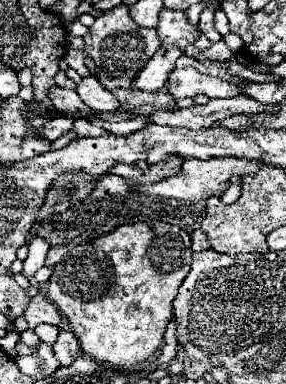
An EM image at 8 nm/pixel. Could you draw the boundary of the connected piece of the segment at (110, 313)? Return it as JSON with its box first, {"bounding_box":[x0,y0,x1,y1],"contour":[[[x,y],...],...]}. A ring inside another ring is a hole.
{"bounding_box":[48,223,190,367],"contour":[[[166,223],[122,225],[108,235],[78,245],[66,253],[64,261],[58,263],[50,275],[48,299],[66,315],[86,355],[94,361],[132,367],[152,357],[162,345],[166,325],[172,319],[172,301],[190,271],[190,263],[190,235],[184,229]]]}

